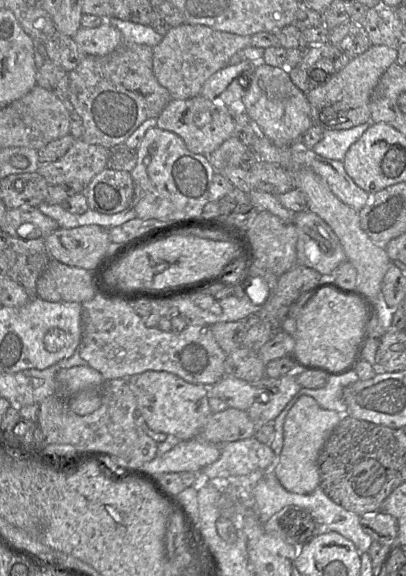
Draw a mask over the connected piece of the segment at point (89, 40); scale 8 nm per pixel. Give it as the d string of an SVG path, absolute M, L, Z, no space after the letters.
M108 21L97 28L81 27L72 37L87 56L104 56L124 43L122 33Z

